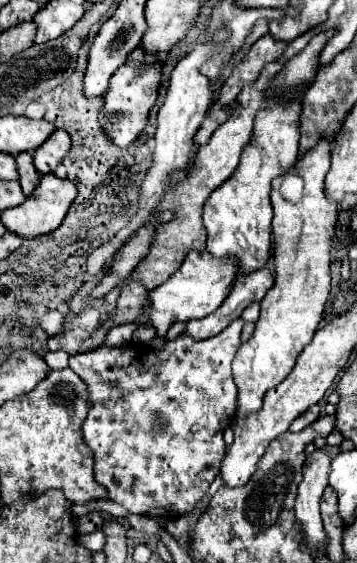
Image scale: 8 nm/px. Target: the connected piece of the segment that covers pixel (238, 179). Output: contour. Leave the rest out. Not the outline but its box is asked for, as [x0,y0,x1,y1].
[204,32,334,276]

